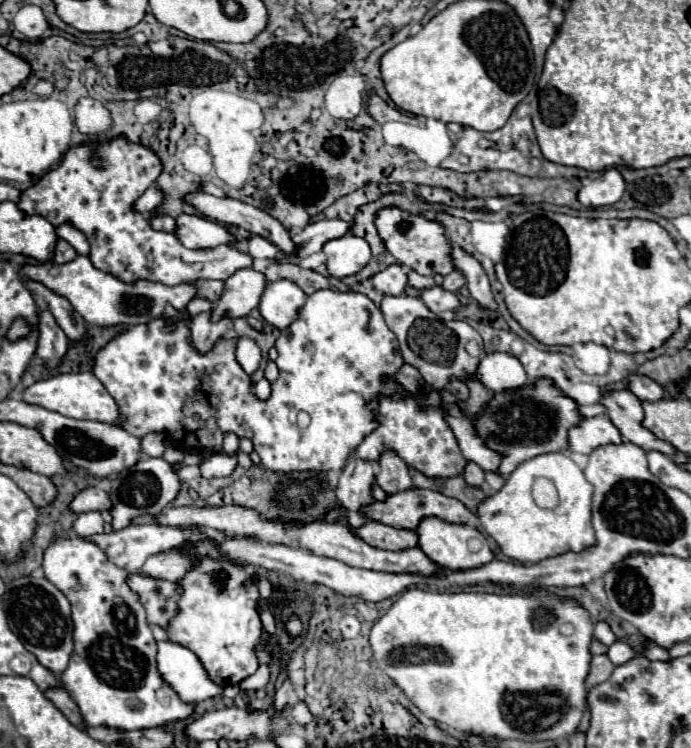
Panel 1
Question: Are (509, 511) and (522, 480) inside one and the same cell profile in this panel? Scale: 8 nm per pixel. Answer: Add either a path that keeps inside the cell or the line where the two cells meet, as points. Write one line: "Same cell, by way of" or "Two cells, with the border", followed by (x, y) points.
Same cell, by way of (518, 496)

